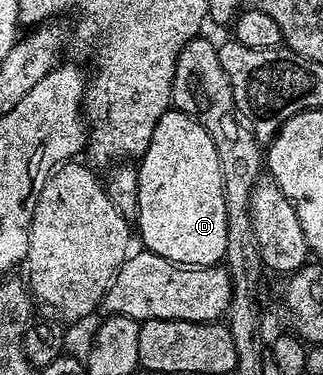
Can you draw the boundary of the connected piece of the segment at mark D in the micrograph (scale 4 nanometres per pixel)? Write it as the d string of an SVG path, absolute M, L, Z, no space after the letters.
M176 108L166 110L165 115L159 120L159 124L155 124L155 132L151 136L151 144L147 148L147 152L139 159L137 175L139 176L139 212L135 219L135 230L136 233L137 230L141 233L141 242L145 245L142 247L148 253L163 256L168 262L175 262L179 266L204 268L218 265L224 259L227 248L227 204L223 196L223 172L219 168L219 152L215 152L215 144L209 133L194 118L187 116L181 110Z

